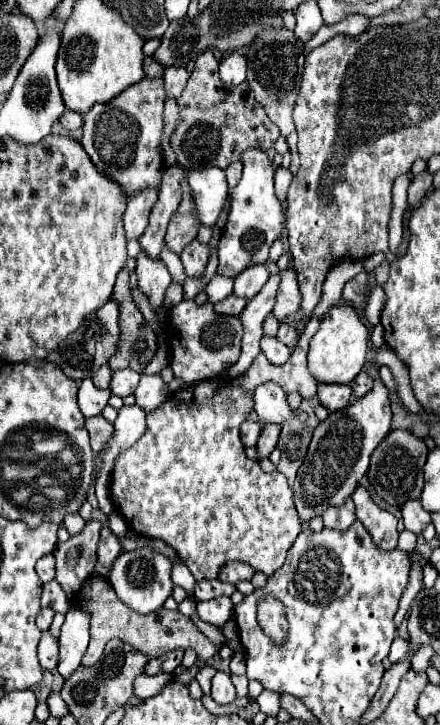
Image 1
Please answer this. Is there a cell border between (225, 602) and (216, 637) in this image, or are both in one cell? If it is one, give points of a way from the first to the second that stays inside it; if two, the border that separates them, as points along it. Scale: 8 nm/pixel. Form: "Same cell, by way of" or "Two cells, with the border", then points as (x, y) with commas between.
Two cells, with the border (196, 609), (199, 614), (199, 617), (205, 623), (210, 623), (211, 625), (215, 625), (219, 628)

